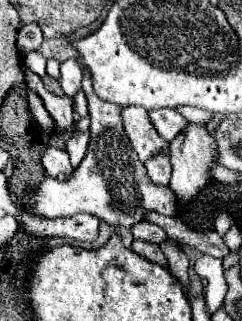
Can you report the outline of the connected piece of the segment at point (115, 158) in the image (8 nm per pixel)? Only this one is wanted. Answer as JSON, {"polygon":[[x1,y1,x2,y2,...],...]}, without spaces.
{"polygon":[[84,73,84,93,90,109,90,145,84,161,74,171,68,181,58,181,46,177,40,185,28,187,22,199,24,209,36,217,72,217,78,213,90,213,100,217,112,227,134,227,144,219,146,213,156,211,160,215,176,217,176,197,170,187,152,185,144,163,136,157,134,149,128,143,128,137,122,127,120,107,108,101,102,101,94,89,90,73]]}

